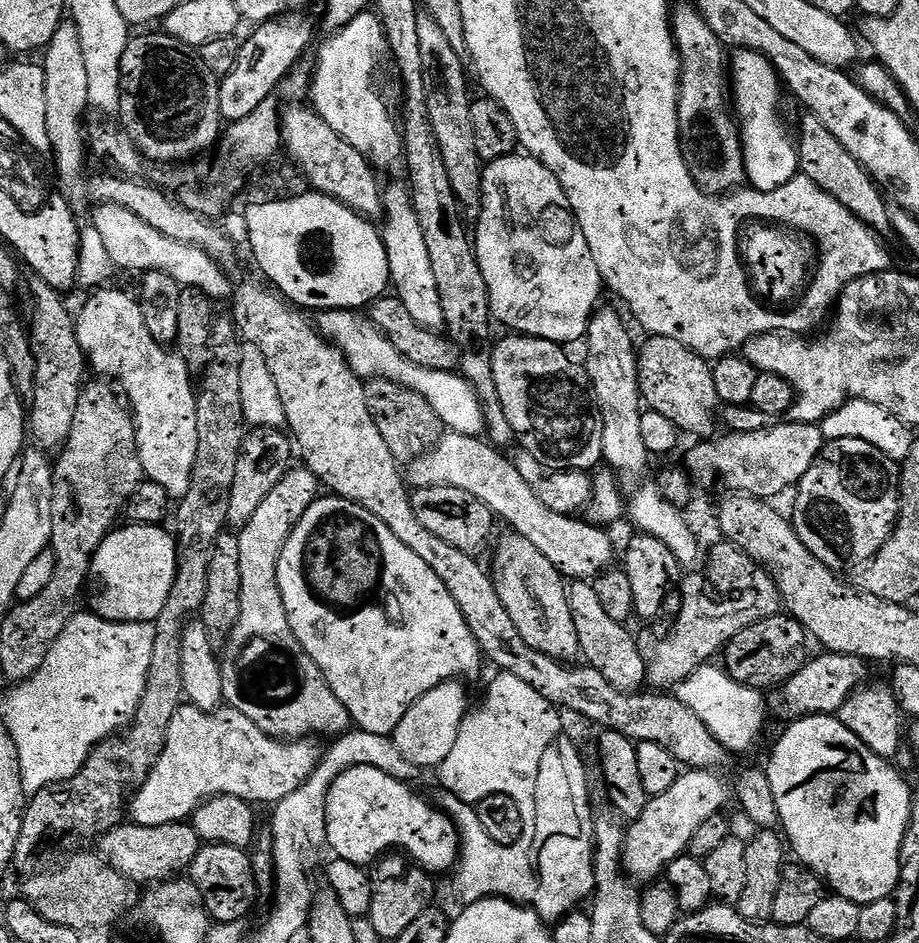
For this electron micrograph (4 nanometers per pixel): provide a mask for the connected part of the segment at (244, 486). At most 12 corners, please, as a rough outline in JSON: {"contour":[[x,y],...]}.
{"contour":[[281,429],[245,435],[227,525],[242,529],[288,473],[293,441]]}

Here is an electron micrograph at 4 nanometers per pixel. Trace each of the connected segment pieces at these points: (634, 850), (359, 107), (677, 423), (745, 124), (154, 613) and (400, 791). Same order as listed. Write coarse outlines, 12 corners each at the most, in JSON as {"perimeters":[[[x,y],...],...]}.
{"perimeters":[[[681,771],[624,833],[625,873],[652,882],[687,853],[730,784]],[[379,16],[329,35],[310,104],[379,169],[404,159],[376,89],[388,52]],[[674,338],[638,348],[640,395],[681,433],[718,432],[713,365]],[[762,54],[730,60],[730,96],[757,192],[800,172],[780,113],[780,75]],[[125,523],[88,571],[92,615],[150,624],[176,573],[176,537]],[[374,764],[339,776],[326,844],[361,866],[399,850],[451,873],[456,824]]]}

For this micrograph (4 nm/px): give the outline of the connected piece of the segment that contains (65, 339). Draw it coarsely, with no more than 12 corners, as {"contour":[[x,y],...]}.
{"contour":[[32,278],[36,385],[26,428],[56,454],[86,380],[73,313]]}

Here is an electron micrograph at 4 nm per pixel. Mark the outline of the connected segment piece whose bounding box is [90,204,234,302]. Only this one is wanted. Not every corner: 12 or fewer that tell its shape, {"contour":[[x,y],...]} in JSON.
{"contour":[[113,204],[90,227],[122,273],[165,272],[214,302],[234,291],[210,254]]}

